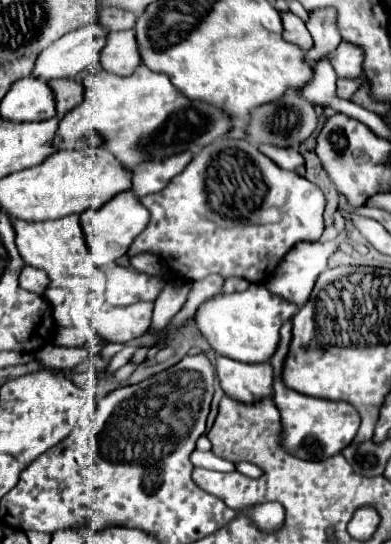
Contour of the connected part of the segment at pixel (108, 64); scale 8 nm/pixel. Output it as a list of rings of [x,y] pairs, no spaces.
[[[133,30],[109,32],[107,44],[101,50],[103,70],[117,76],[129,76],[139,64],[141,64],[141,58],[135,44],[135,32]]]

